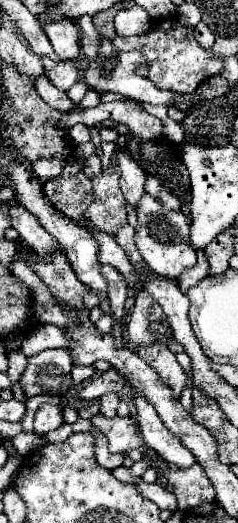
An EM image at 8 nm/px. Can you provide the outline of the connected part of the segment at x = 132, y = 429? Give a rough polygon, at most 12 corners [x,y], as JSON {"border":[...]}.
{"border":[[91,418],[111,452],[139,450],[143,444],[133,418]]}

